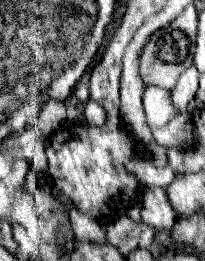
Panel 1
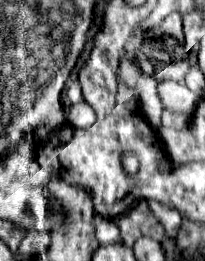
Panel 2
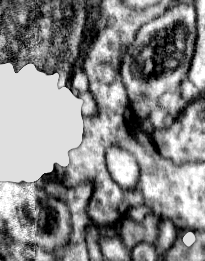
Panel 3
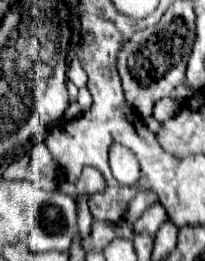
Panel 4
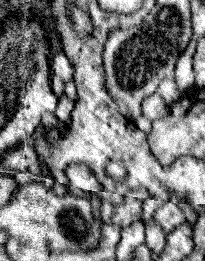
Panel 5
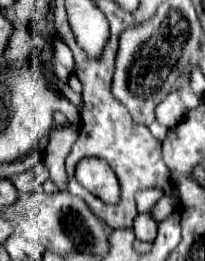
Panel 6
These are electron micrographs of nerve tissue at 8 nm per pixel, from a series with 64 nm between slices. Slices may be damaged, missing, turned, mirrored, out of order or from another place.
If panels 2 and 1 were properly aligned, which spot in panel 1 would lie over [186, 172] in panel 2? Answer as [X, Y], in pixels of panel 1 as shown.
[177, 179]

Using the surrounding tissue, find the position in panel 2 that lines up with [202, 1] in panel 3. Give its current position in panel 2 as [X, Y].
[190, 8]

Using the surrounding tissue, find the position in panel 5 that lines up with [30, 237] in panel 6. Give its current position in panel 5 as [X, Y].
[37, 245]

